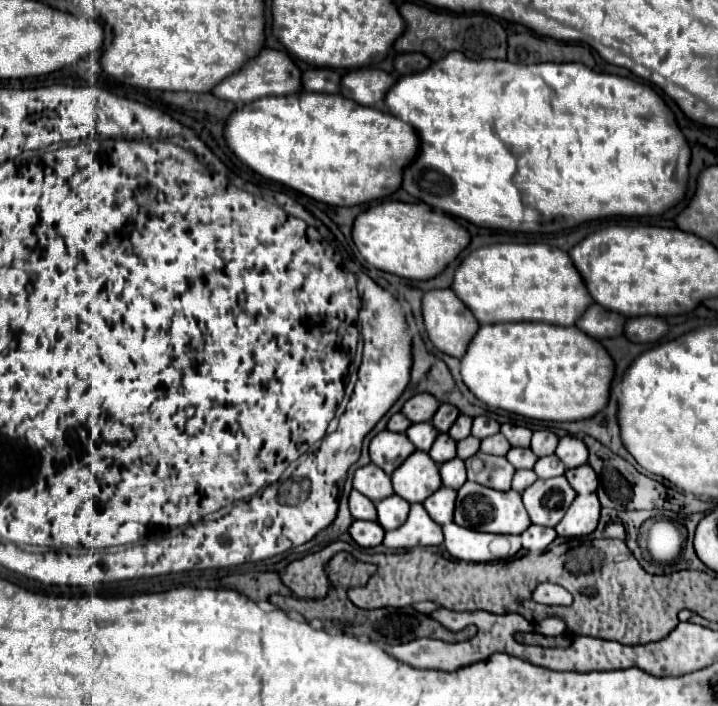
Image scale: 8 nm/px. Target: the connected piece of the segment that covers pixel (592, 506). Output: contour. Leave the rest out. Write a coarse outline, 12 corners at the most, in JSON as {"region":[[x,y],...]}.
{"region":[[597,493],[579,495],[555,529],[559,537],[595,531]]}

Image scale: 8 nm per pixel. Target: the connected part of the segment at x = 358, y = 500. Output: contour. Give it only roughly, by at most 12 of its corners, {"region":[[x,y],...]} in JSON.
{"region":[[351,491],[353,519],[377,521],[375,503],[359,491]]}

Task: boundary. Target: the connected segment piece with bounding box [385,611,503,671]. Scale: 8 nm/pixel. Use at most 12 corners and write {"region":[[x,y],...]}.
{"region":[[479,611],[463,643],[415,639],[385,647],[415,669],[457,671],[503,653],[497,615]]}

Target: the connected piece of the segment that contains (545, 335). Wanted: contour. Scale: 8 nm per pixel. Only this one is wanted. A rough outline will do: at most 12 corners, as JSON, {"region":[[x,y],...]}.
{"region":[[481,325],[461,359],[477,399],[583,421],[615,361],[577,327]]}

